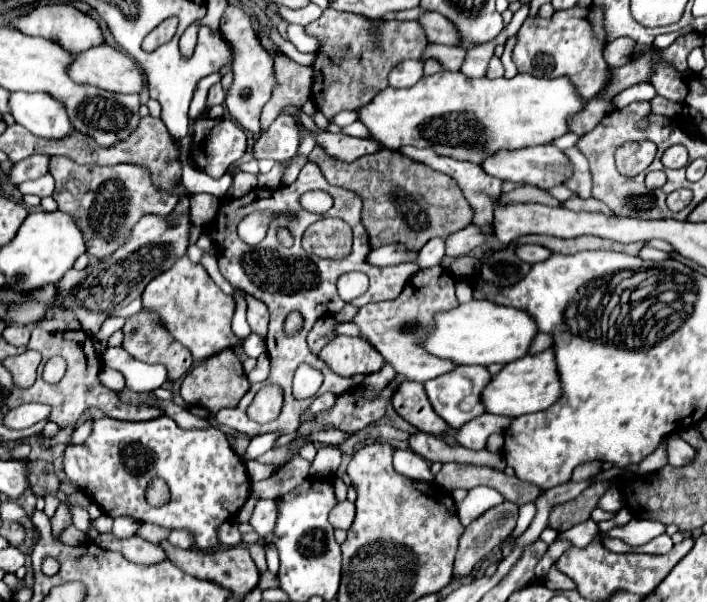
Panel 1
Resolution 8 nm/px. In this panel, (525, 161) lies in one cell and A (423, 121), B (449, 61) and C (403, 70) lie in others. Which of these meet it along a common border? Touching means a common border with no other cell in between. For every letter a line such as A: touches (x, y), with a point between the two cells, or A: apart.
A: touches (516, 150)
B: apart
C: apart

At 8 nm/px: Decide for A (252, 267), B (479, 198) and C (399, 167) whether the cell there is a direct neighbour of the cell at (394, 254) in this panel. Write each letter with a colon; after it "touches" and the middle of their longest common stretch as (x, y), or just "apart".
A: touches (385, 266)
B: apart
C: touches (396, 242)

